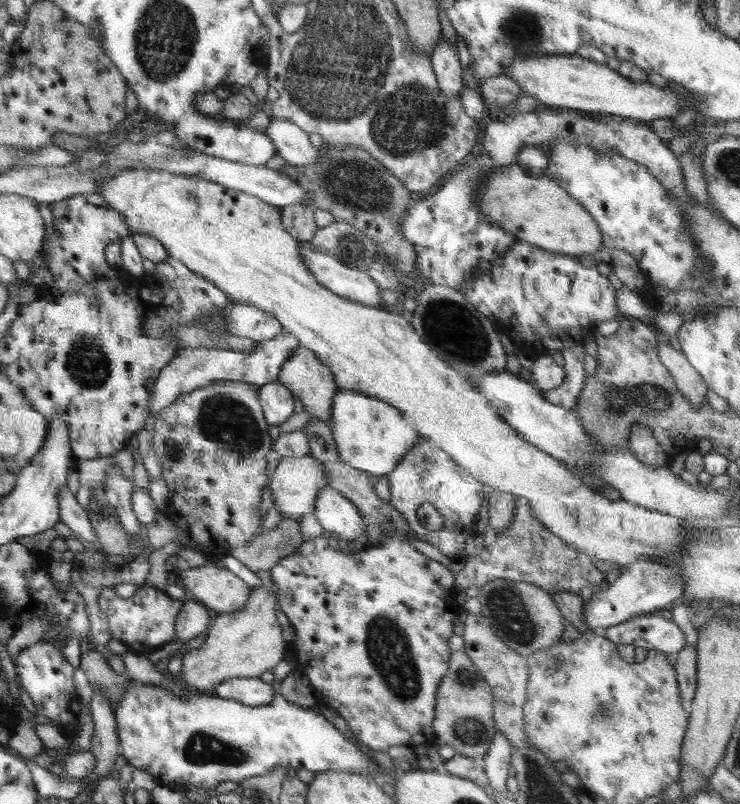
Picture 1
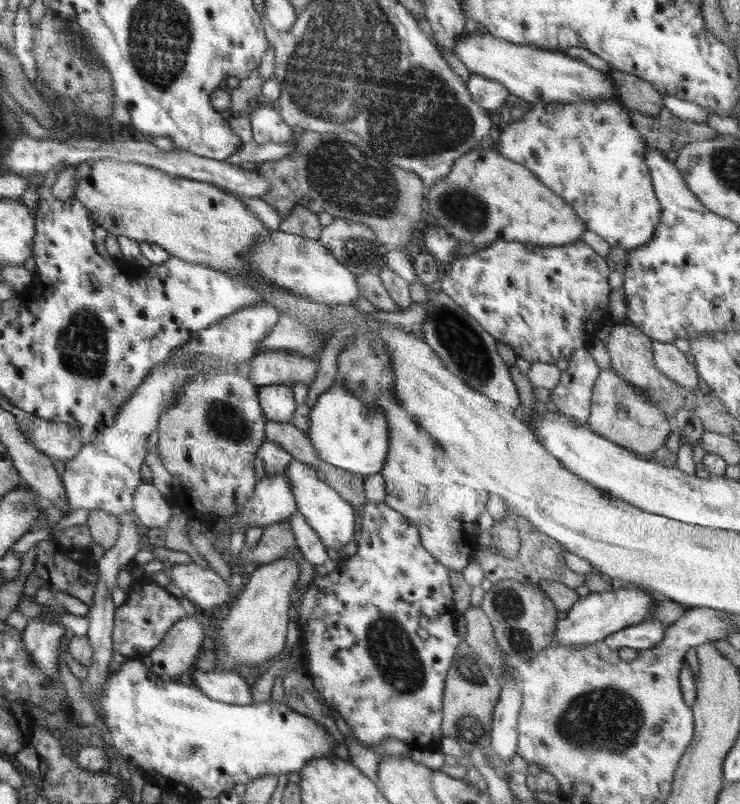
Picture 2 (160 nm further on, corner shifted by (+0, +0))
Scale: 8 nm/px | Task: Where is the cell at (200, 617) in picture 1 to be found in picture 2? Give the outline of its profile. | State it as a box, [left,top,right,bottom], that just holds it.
[140,617,204,677]

